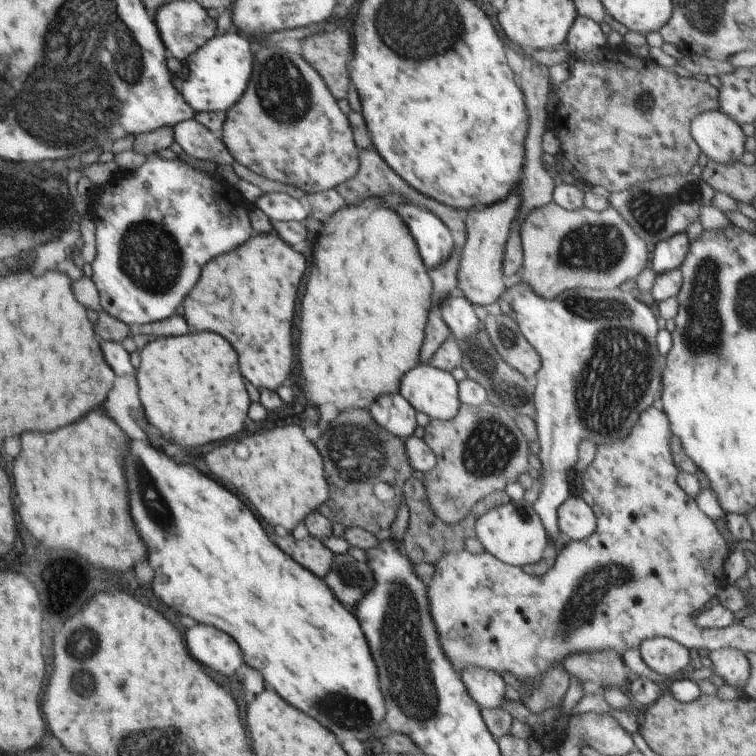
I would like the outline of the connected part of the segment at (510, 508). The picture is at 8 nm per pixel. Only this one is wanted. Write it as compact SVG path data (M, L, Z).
M522 499L492 508L475 524L477 539L485 551L509 565L523 567L542 560L547 547L547 532L533 504Z

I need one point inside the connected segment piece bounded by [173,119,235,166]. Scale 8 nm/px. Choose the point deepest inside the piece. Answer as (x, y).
(195, 139)

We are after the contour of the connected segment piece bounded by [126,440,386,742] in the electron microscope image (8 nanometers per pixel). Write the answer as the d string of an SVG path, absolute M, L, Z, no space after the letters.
M132 440L126 466L132 490L132 518L148 546L148 560L156 572L152 592L180 614L230 632L242 646L246 664L262 672L266 688L272 688L288 704L316 718L336 734L338 742L352 738L366 742L376 736L386 716L378 668L356 616L346 606L342 608L336 596L332 598L332 590L272 544L246 504L212 478L200 474L192 464L178 466L166 454L144 446L140 440Z

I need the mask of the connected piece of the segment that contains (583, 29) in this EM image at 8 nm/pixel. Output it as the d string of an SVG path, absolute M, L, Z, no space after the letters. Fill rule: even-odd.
M578 15L565 42L569 46L570 53L591 53L598 48L606 47L607 36L602 32L600 24L591 18Z

